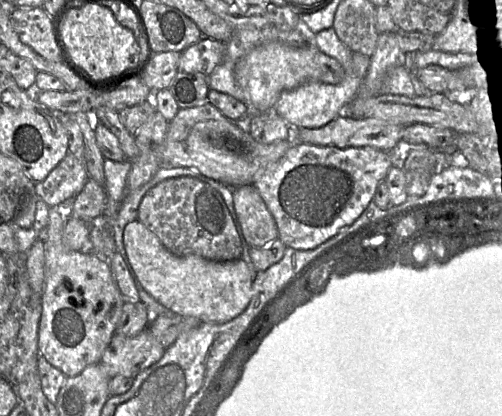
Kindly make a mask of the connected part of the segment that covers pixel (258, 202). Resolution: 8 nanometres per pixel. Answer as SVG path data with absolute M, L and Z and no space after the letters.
M254 185L232 189L235 213L246 243L262 248L279 238L276 221Z

